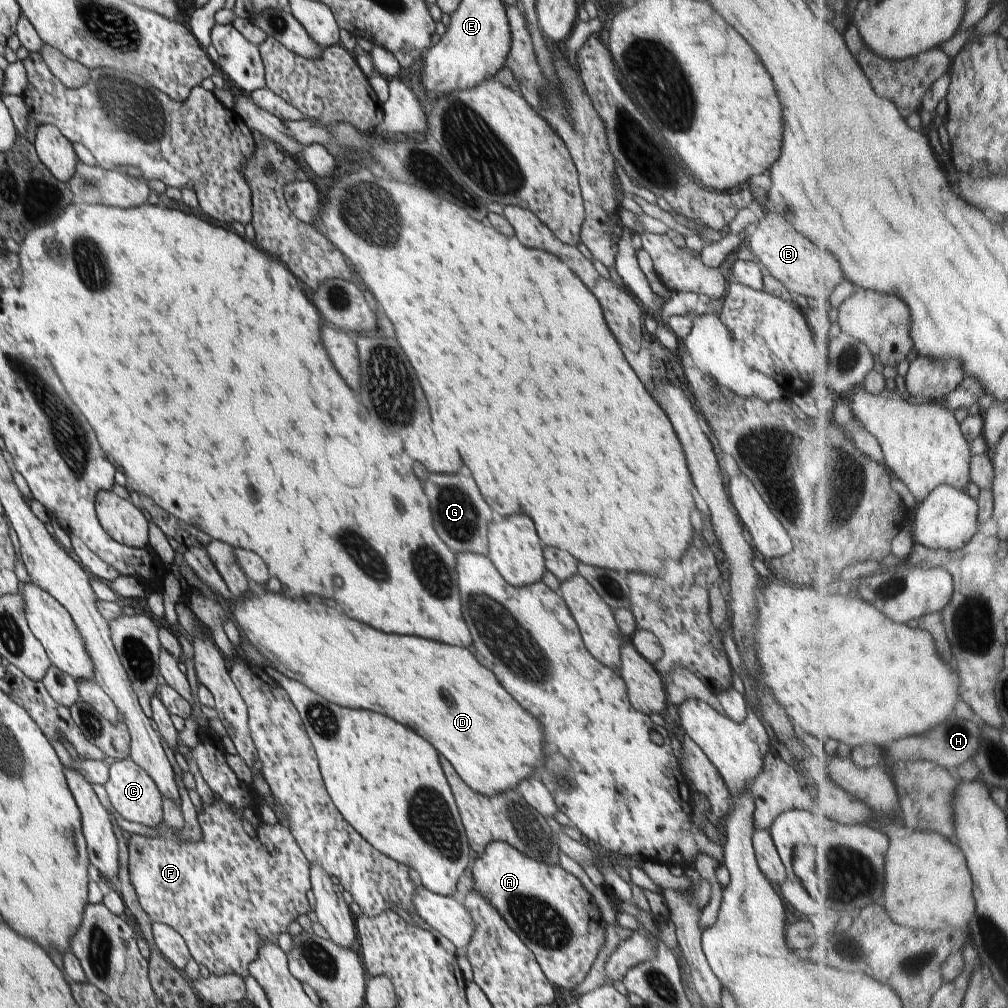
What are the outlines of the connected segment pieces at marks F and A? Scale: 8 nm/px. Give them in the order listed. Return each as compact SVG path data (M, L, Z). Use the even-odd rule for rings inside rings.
M220 801L212 802L212 804L203 804L202 810L198 813L198 818L202 824L204 831L204 837L198 842L192 842L192 840L180 840L176 836L174 829L166 827L164 824L159 826L160 834L158 836L140 836L140 834L127 835L128 852L130 854L129 868L130 881L136 891L138 902L146 912L147 916L153 922L163 923L170 928L174 928L184 942L191 954L191 958L197 963L206 966L208 971L215 976L222 976L222 974L238 974L242 979L246 979L249 976L248 966L250 962L254 962L258 957L258 948L262 944L262 940L268 940L272 944L277 944L278 934L281 932L288 933L288 926L292 922L297 922L298 918L302 914L307 915L312 908L307 898L308 891L311 890L310 881L310 864L304 856L304 852L300 850L299 844L296 844L294 836L292 836L289 828L281 823L266 824L264 821L257 828L256 837L250 836L246 830L244 830L244 822L242 822L243 815L241 812L233 810L230 805Z
M503 841L489 843L484 853L475 859L472 873L469 875L474 881L472 888L476 892L482 892L482 896L486 896L486 900L494 904L494 908L502 914L502 918L514 930L514 934L530 948L548 981L553 986L574 991L589 974L606 942L608 924L594 902L594 896L584 888L576 876L566 872L560 864L544 864Z

